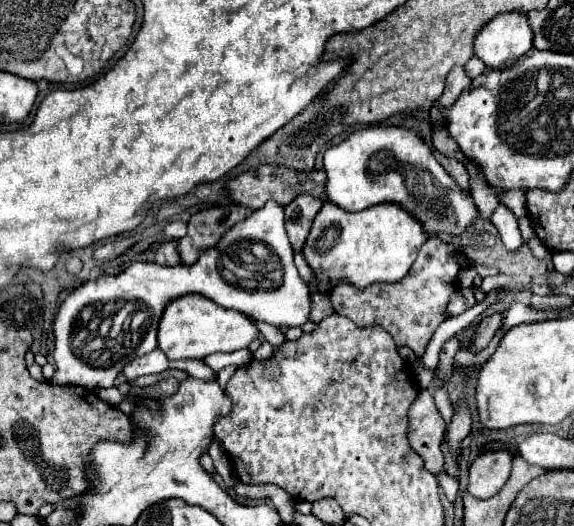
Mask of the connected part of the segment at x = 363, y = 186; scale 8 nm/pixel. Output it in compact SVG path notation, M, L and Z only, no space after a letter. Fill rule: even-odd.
M375 126L353 132L347 140L331 146L325 152L325 194L327 200L341 206L347 212L359 212L375 204L399 204L419 224L429 236L453 234L461 236L473 230L479 218L477 206L449 174L437 162L431 148L407 128L397 126Z

